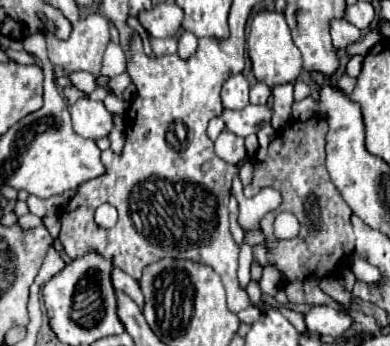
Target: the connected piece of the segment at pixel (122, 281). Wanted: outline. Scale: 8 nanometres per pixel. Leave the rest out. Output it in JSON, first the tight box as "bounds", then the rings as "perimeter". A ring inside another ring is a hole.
{"bounds":[111,267,143,307],"perimeter":[[[113,267],[113,271],[111,271],[111,281],[113,281],[113,287],[121,289],[123,293],[127,293],[139,307],[143,307],[143,293],[141,293],[141,289],[139,289],[139,285],[137,285],[137,281],[135,281],[133,277],[129,277],[129,275],[123,273],[121,269]]]}

